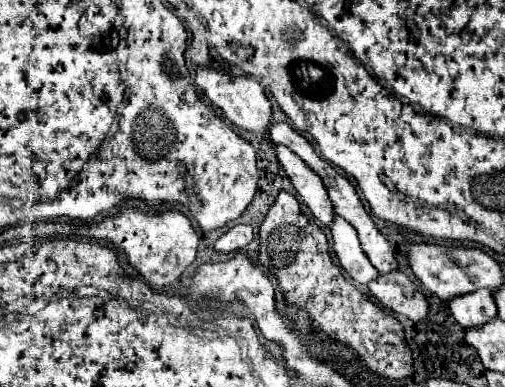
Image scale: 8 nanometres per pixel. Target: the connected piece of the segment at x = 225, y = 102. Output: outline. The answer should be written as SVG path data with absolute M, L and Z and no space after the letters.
M197 67L195 85L203 91L203 95L211 101L213 107L217 107L217 109L223 111L223 115L225 115L235 127L243 127L243 129L247 129L247 131L251 131L251 133L259 133L269 145L273 145L271 139L269 139L269 127L271 127L271 101L267 99L267 95L265 95L265 91L263 91L263 87L261 87L259 81L255 81L253 77L231 77L231 75L227 75L227 73L215 71L213 67Z

